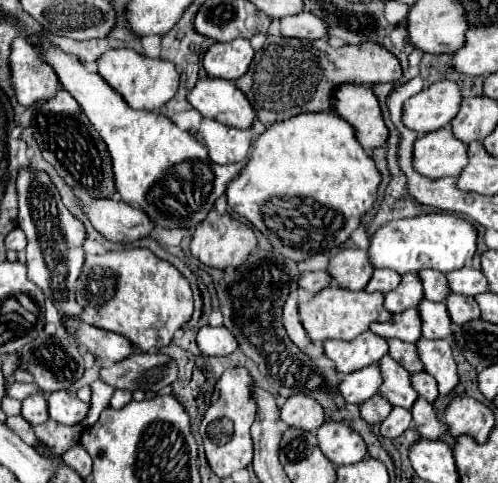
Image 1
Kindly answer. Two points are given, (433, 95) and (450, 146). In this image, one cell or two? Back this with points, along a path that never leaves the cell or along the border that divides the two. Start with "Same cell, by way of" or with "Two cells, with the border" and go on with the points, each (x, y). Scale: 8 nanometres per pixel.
Two cells, with the border (419, 135), (430, 133), (436, 131), (437, 129), (445, 128), (446, 126), (451, 126)

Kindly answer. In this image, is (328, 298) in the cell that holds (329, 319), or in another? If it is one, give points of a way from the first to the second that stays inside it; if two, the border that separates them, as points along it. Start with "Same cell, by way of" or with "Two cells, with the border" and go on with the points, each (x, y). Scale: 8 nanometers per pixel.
Same cell, by way of (328, 309)

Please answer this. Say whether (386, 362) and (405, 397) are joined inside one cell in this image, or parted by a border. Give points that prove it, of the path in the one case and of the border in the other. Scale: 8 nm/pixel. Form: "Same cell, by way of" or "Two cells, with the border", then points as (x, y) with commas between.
Same cell, by way of (407, 390)

